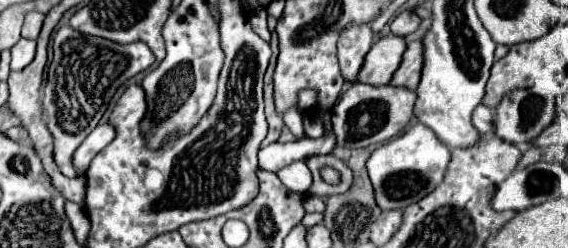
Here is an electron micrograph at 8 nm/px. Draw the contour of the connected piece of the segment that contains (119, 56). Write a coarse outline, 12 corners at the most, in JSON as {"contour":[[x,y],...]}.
{"contour":[[69,25],[53,37],[41,103],[55,163],[97,127],[153,51]]}

